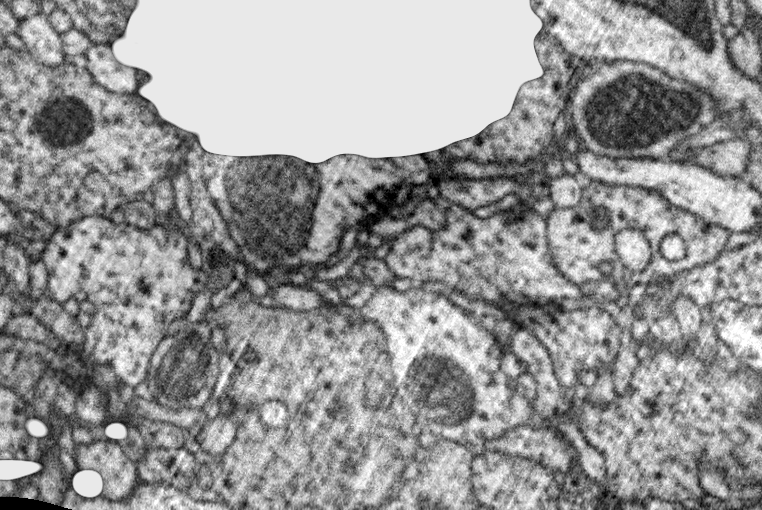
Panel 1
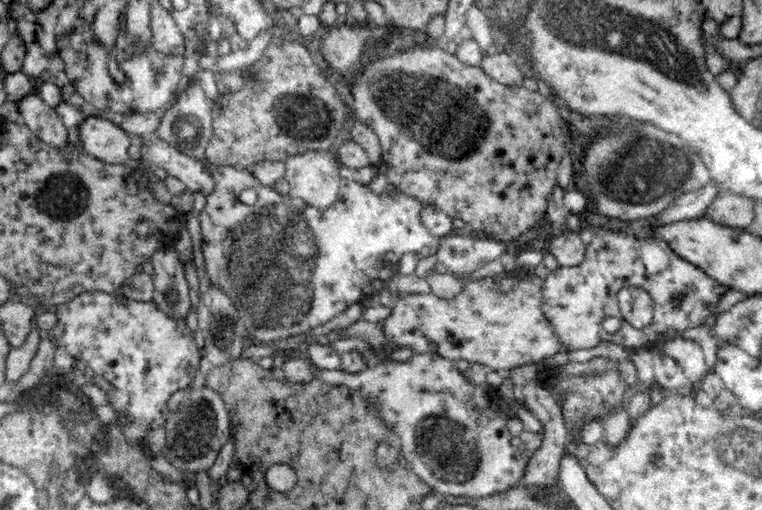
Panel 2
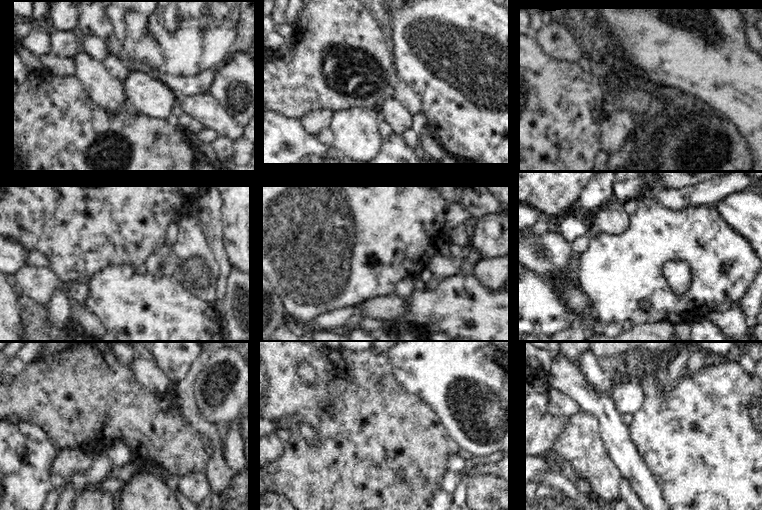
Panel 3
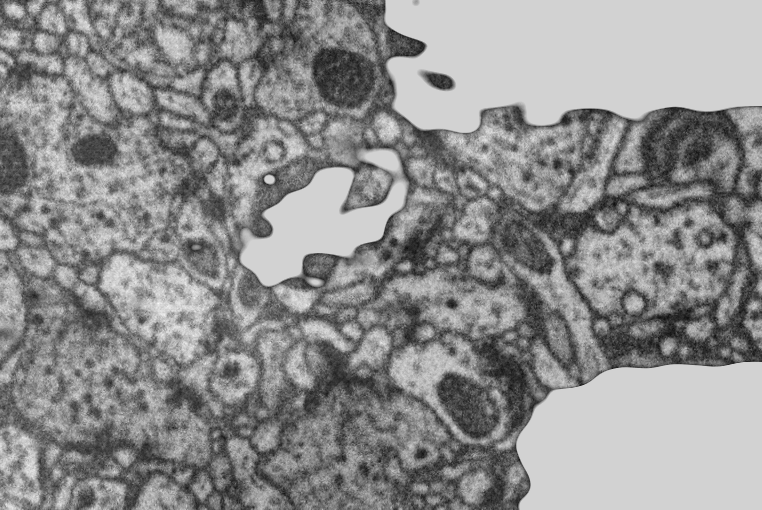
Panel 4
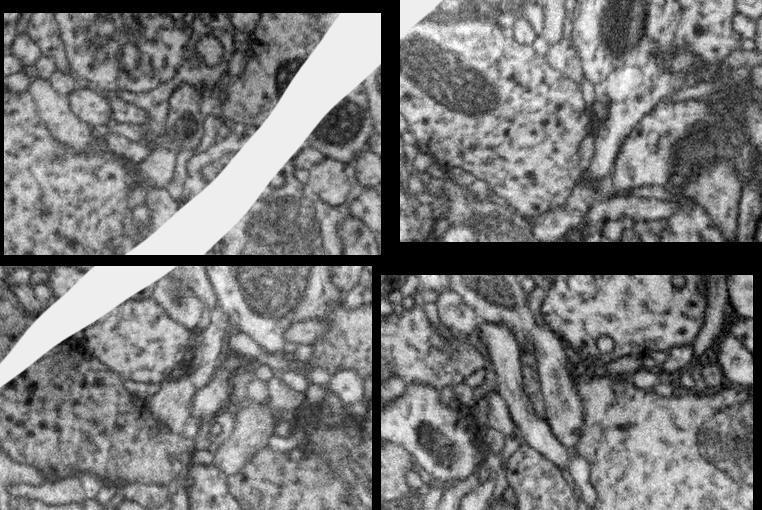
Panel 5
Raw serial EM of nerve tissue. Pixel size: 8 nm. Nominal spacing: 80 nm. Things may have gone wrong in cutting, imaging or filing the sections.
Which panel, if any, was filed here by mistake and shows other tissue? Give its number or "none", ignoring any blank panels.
none

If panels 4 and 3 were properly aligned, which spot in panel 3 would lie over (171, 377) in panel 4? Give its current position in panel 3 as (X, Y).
(165, 380)

